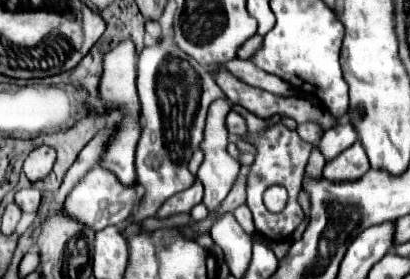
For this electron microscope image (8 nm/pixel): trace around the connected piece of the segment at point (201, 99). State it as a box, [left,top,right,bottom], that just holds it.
[131,36,225,224]

